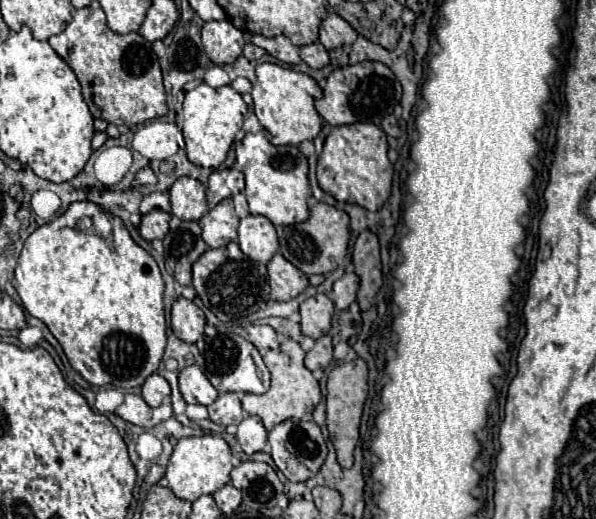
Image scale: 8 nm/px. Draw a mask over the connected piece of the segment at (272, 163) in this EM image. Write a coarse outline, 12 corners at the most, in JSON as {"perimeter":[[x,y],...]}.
{"perimeter":[[251,112],[247,154],[251,214],[275,226],[305,222],[311,186],[297,146],[273,146]]}

